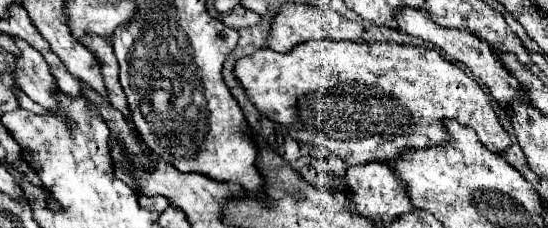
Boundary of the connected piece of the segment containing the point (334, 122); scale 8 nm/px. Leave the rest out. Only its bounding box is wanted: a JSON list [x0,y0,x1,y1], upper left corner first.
[234,40,512,166]

